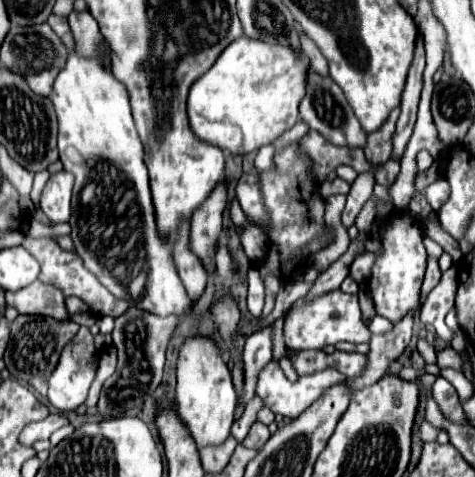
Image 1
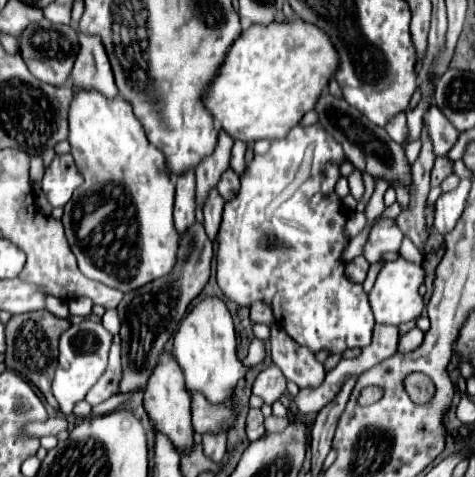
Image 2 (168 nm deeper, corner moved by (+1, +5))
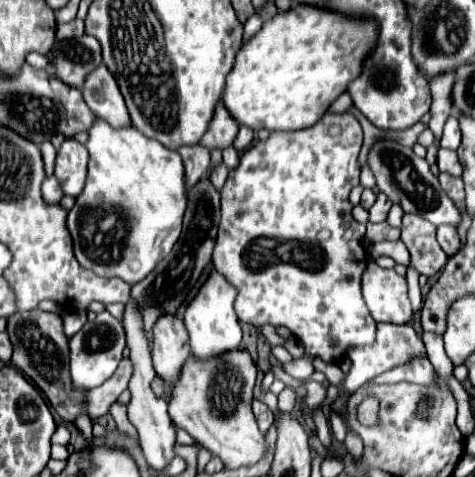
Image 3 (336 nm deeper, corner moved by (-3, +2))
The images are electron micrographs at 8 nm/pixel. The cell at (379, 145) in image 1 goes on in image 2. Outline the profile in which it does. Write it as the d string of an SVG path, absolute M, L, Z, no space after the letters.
M399 112L387 126L385 126L385 132L389 134L391 140L395 142L403 142L407 138L407 124L405 124L405 112Z

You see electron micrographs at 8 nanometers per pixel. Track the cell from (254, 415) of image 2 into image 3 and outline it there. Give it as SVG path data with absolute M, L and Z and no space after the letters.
M255 399L255 401L253 401L253 413L255 413L255 419L257 419L257 423L259 423L259 429L261 429L263 433L267 433L269 427L271 427L271 423L273 423L273 413L271 413L271 409L269 409L265 403L261 403L259 399Z

